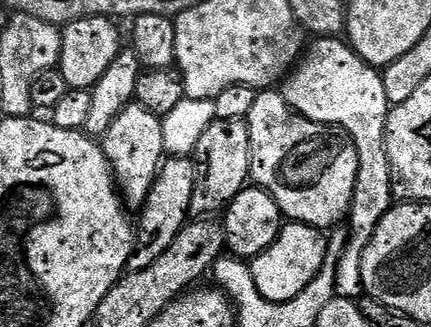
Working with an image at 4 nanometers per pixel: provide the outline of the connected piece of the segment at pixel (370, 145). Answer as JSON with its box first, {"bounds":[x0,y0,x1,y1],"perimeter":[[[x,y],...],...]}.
{"bounds":[280,37,394,301],"perimeter":[[[320,37],[316,43],[309,44],[301,61],[281,84],[280,92],[284,102],[312,122],[320,122],[341,129],[355,143],[358,151],[358,178],[355,180],[355,191],[352,196],[352,206],[349,209],[349,238],[346,251],[338,263],[338,276],[335,280],[336,296],[358,301],[365,296],[364,284],[361,281],[361,257],[370,239],[381,222],[383,215],[389,212],[394,204],[392,191],[392,168],[389,163],[389,153],[385,145],[385,125],[388,122],[388,112],[391,109],[386,99],[385,83],[381,72],[368,65],[354,52],[345,40],[335,37]]]}

